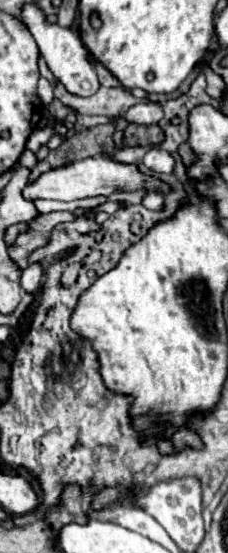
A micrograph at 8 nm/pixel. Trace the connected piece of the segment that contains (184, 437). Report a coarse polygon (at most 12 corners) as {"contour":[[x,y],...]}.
{"contour":[[180,429],[170,441],[160,441],[160,453],[202,447],[194,431]]}

